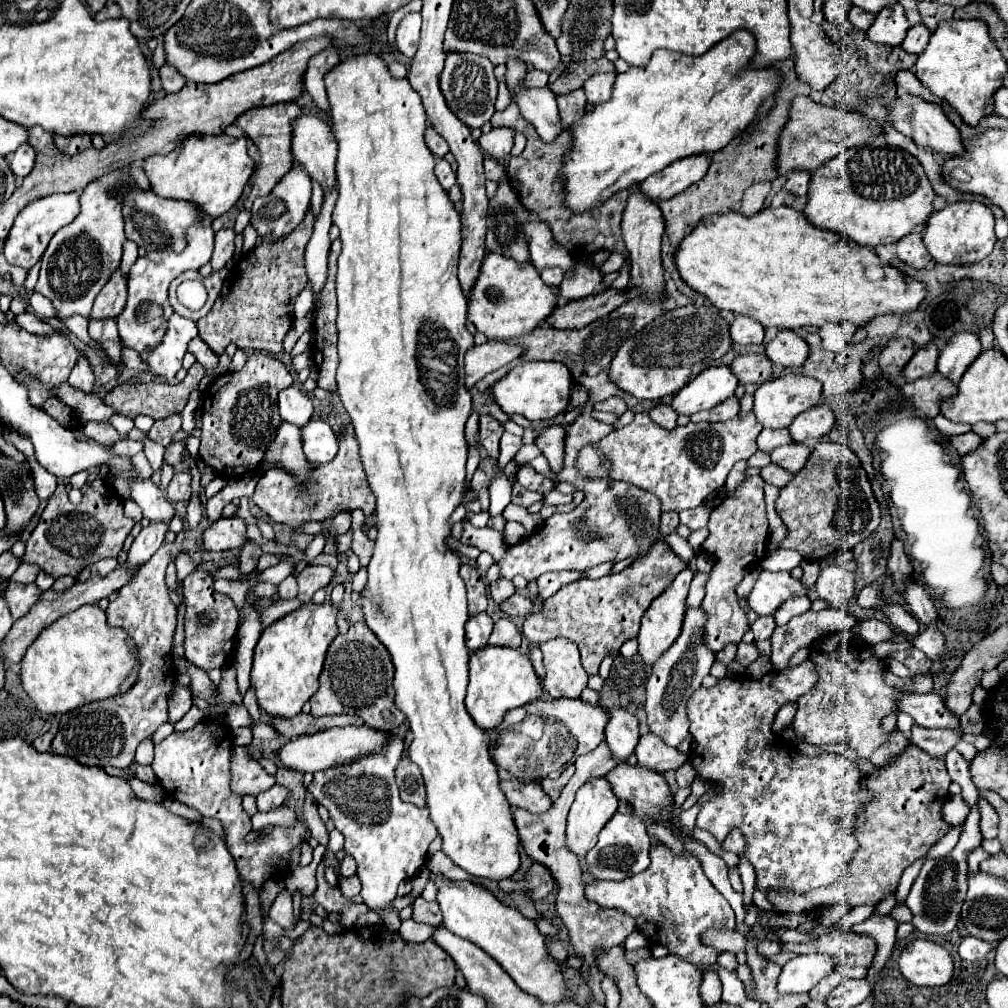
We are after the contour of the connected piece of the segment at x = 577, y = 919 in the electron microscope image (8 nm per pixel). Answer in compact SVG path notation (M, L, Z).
M601 743L595 751L579 757L575 761L575 775L569 779L569 783L565 785L565 789L561 791L559 799L551 805L549 811L545 813L529 813L523 809L517 809L515 813L515 825L519 827L519 837L523 841L525 853L537 861L543 863L555 877L555 881L559 883L559 893L557 893L557 911L563 919L563 925L567 927L569 933L569 941L575 949L575 955L581 957L585 963L589 963L591 967L597 967L599 961L599 953L601 951L609 951L615 945L621 945L629 933L635 931L635 921L629 915L623 915L623 911L615 911L615 909L605 909L605 907L597 907L595 903L587 901L583 895L583 879L581 879L581 865L575 857L573 851L567 849L567 837L565 837L565 827L567 827L567 813L569 807L575 799L577 789L591 777L599 775L607 775L613 767L615 767L615 759L611 755L611 751L607 751L607 745Z

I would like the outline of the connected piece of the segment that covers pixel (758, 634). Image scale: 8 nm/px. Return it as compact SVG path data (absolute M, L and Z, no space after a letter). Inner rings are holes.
M759 617L753 625L751 625L751 631L755 635L755 643L759 641L765 641L765 639L771 639L773 631L775 631L775 621L773 617Z

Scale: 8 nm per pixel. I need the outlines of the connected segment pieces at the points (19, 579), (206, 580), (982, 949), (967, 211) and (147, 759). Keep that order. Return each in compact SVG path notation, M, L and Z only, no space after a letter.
M21 562L10 580L17 583L30 584L35 581L38 573L39 567L37 565Z
M193 571L183 581L183 595L187 603L185 615L185 659L203 671L223 669L233 659L235 633L239 625L239 611L235 603L217 591L213 591L213 577L205 571Z
M967 935L959 945L959 955L963 961L977 961L977 959L983 959L991 949L993 949L991 943Z
M957 201L933 213L927 219L923 231L923 243L927 245L927 251L937 263L953 263L953 265L977 263L993 251L993 245L997 241L993 227L995 217L987 205L979 201Z
M143 739L137 747L137 755L135 755L135 761L141 763L141 765L149 765L153 759L153 739Z

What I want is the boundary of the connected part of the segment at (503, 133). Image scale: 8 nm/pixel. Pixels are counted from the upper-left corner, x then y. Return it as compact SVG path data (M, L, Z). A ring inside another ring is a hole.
M499 127L499 129L491 129L487 135L481 135L479 139L479 147L493 159L505 159L511 153L513 147L513 135L515 131L509 127Z

